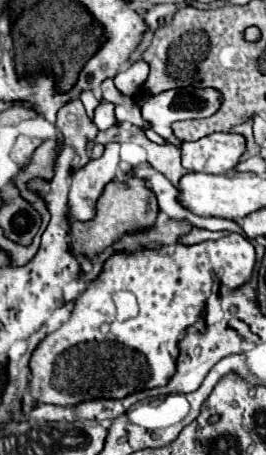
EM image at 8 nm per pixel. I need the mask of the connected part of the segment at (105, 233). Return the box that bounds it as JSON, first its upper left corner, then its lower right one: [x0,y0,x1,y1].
[69,175,159,257]

